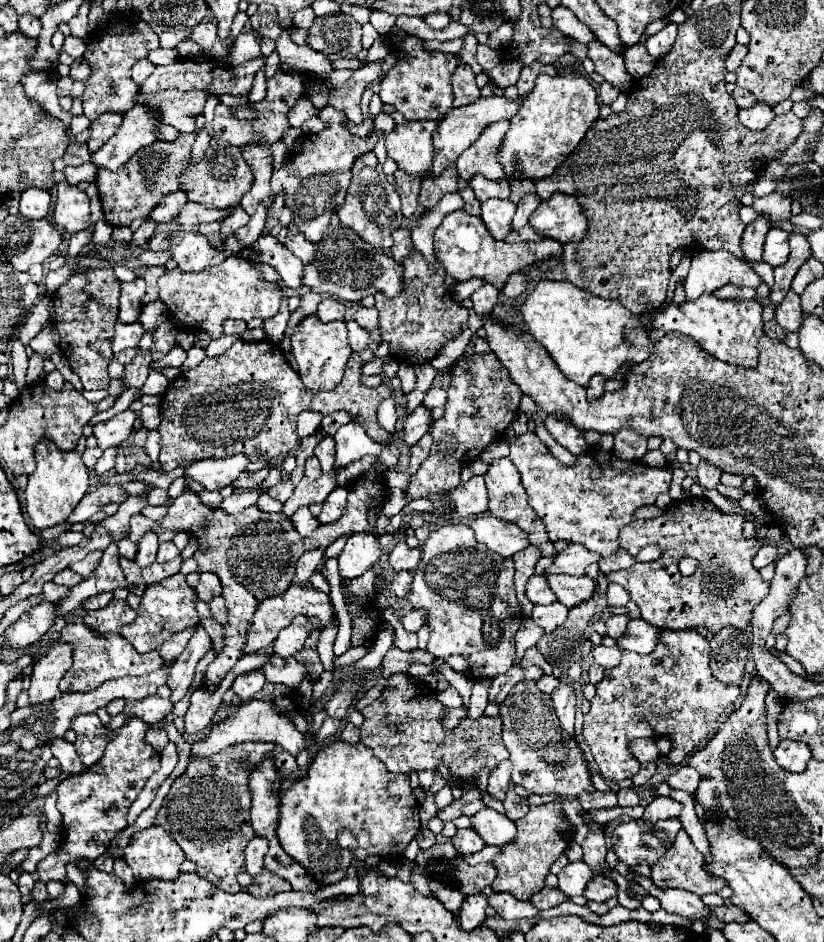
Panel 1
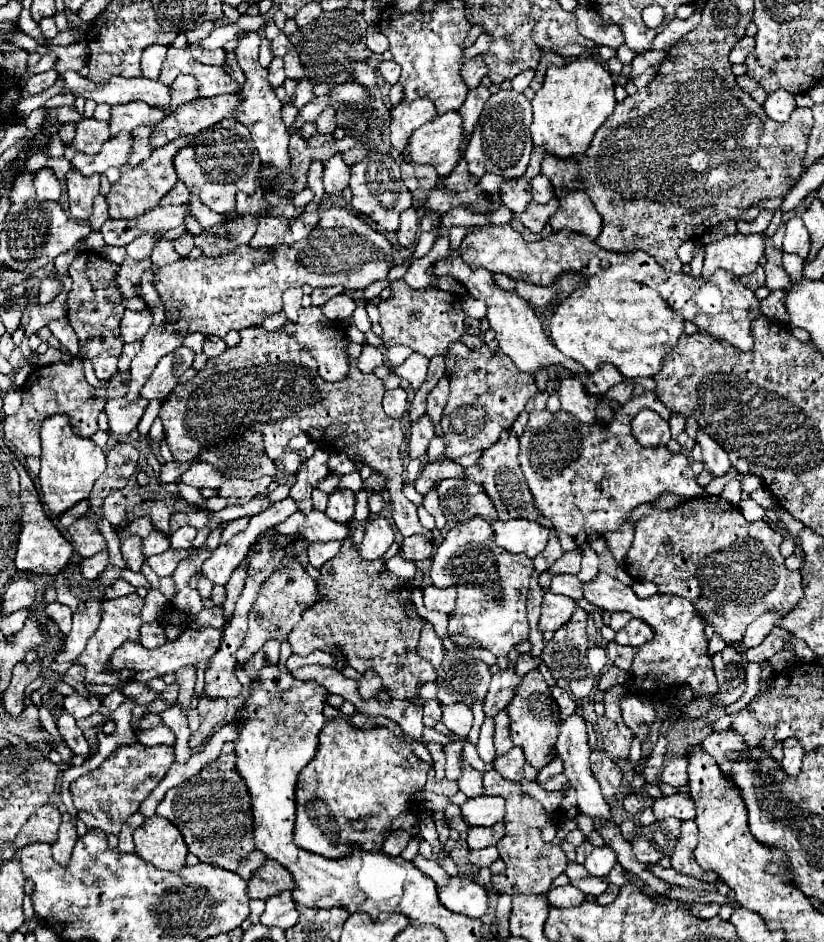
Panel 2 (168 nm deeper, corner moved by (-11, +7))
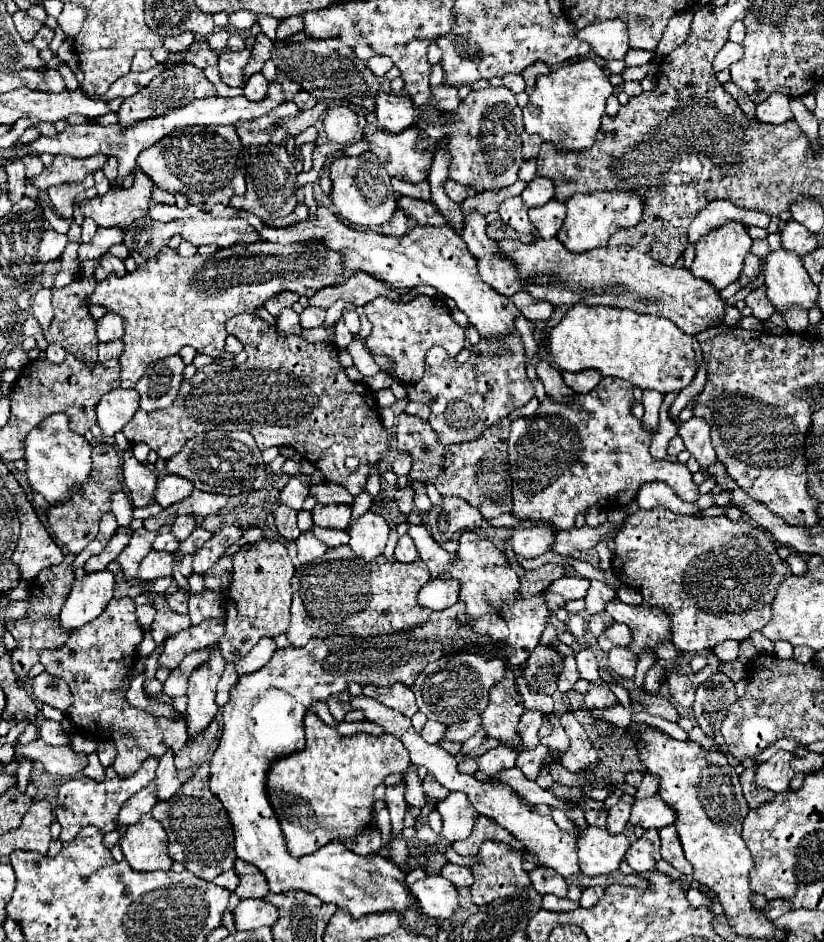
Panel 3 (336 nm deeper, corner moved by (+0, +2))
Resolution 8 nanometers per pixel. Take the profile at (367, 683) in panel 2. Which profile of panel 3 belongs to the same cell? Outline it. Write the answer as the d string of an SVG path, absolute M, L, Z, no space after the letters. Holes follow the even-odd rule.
M395 682L391 686L363 686L363 694L381 702L383 705L405 714L405 716L413 716L417 712L417 704L415 704L415 694L411 690L411 686L405 686L401 682Z

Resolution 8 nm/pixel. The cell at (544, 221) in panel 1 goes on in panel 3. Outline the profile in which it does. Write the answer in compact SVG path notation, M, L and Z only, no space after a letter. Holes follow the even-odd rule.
M595 192L595 194L573 194L567 202L567 216L557 232L557 240L571 252L587 252L589 248L605 246L609 236L617 228L630 228L637 224L643 200L633 192Z

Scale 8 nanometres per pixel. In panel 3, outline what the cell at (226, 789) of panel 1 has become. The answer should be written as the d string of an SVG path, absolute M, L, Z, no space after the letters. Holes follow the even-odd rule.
M209 762L197 766L173 798L159 800L151 816L163 824L169 836L169 856L199 878L215 880L221 872L233 868L237 858L233 850L233 826L221 800L209 790Z

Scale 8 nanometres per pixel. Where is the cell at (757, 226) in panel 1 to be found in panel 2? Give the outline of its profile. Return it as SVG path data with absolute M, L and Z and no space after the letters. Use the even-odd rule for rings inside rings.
M764 239L764 243L766 243L766 255L768 255L768 261L764 265L764 271L766 271L766 287L770 291L786 289L792 281L790 281L788 273L782 267L782 253L772 245L770 239Z

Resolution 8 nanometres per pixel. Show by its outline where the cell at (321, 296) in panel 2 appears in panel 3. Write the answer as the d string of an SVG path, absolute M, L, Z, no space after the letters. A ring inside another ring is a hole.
M353 274L347 284L339 286L329 286L325 290L319 290L309 298L309 306L321 306L329 308L335 300L347 300L355 306L365 306L377 296L387 296L389 298L391 286L369 276L369 274Z

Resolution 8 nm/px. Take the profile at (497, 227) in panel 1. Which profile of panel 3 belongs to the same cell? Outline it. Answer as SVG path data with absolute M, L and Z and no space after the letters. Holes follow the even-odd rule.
M551 200L539 208L529 208L529 220L539 238L553 238L565 218L565 204Z

